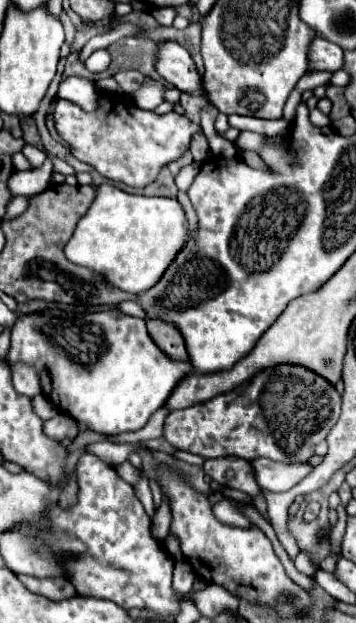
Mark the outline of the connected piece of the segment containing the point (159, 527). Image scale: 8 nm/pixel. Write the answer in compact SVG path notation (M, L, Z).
M163 499L161 507L159 507L159 509L155 511L155 515L151 517L151 533L153 533L153 539L165 541L165 537L169 535L169 523L171 523L169 503L167 503L167 499Z

